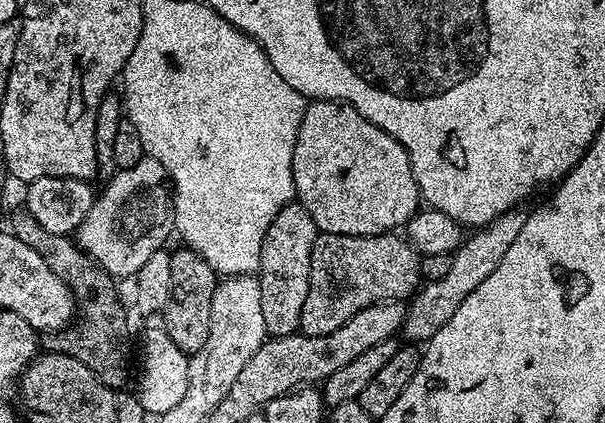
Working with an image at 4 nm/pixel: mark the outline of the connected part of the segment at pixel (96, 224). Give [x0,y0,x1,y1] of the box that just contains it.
[76,157,174,280]

